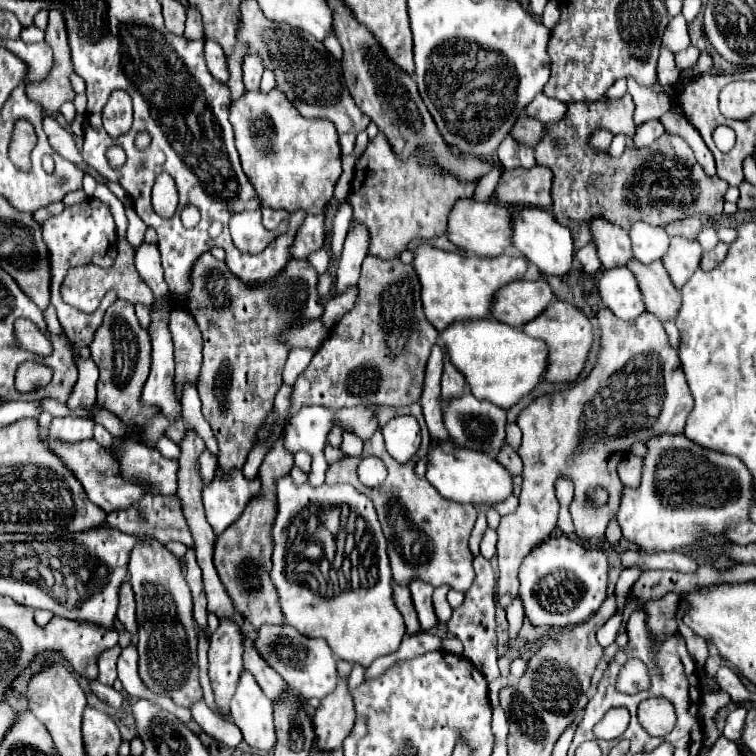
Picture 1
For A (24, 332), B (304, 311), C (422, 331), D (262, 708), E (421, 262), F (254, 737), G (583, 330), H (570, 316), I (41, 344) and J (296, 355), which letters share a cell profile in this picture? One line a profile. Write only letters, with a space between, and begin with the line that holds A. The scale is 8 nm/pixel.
A I
B
C
D F
E
G H
J

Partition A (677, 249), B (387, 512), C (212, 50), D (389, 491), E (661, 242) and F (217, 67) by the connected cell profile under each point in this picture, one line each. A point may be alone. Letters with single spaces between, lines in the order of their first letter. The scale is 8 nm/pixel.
A
B D
C F
E

